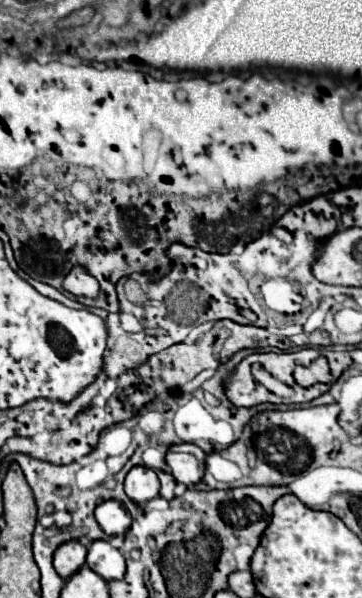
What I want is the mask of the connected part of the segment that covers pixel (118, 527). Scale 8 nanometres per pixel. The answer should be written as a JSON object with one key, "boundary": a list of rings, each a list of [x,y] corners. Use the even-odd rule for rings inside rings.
{"boundary":[[[107,499],[95,507],[95,519],[101,525],[101,529],[107,535],[121,535],[131,527],[131,515],[125,511],[125,507],[115,501]]]}

